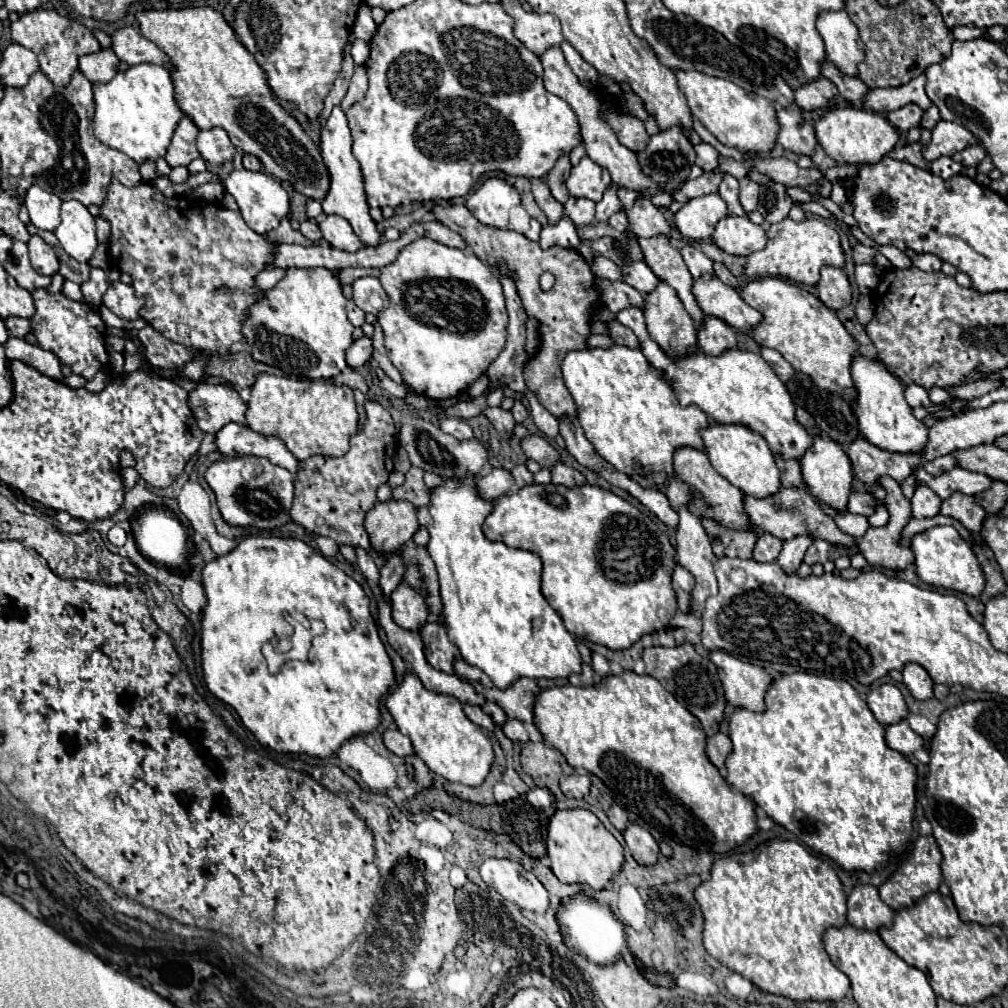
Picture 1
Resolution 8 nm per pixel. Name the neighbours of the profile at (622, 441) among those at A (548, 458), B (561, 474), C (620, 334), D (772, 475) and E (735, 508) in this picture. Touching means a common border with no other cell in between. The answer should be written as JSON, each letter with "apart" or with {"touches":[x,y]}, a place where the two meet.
{"A":"apart","B":"apart","C":{"touches":[626,345]},"D":{"touches":[700,434]},"E":{"touches":[680,447]}}

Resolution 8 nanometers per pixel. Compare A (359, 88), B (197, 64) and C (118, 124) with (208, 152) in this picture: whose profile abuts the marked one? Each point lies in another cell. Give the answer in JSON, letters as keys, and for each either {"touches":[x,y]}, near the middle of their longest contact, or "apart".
{"A":"apart","B":{"touches":[226,134]},"C":"apart"}

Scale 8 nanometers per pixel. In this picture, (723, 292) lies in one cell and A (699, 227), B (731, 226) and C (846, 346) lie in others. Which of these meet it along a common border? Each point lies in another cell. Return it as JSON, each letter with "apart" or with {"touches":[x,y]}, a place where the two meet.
{"A":"apart","B":"apart","C":{"touches":[751,307]}}

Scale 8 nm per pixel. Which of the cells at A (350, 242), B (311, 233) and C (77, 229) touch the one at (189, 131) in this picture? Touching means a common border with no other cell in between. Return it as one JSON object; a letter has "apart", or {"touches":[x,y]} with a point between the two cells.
{"A":"apart","B":"apart","C":"apart"}

